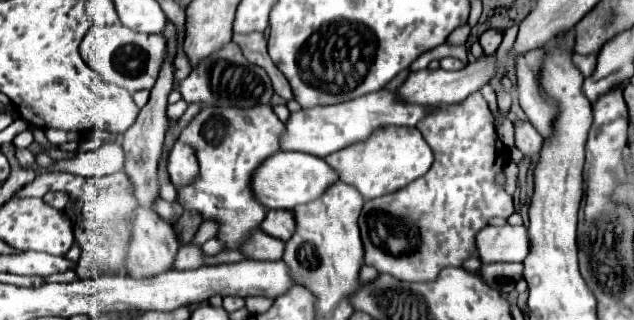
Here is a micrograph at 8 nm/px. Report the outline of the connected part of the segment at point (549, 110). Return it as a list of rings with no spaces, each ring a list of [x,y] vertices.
[[[547,48],[529,50],[529,54],[521,54],[517,58],[517,90],[519,104],[523,112],[529,116],[535,130],[549,140],[553,134],[555,120],[559,116],[559,104],[541,88],[541,68]]]

